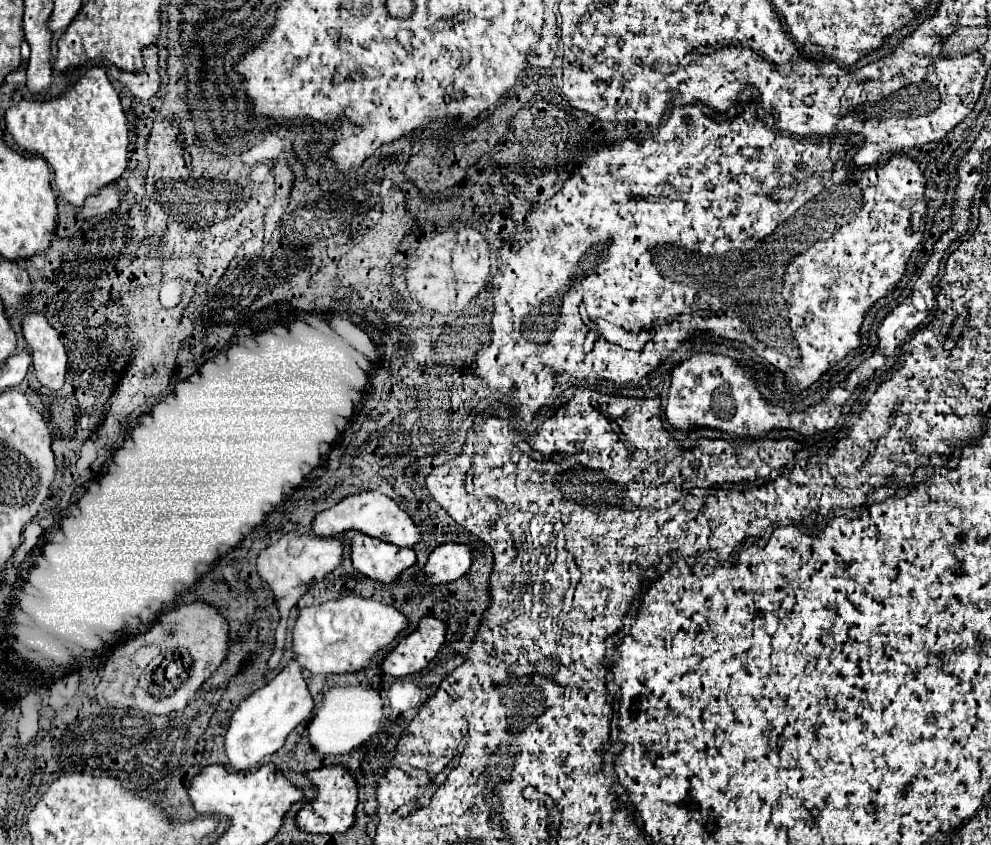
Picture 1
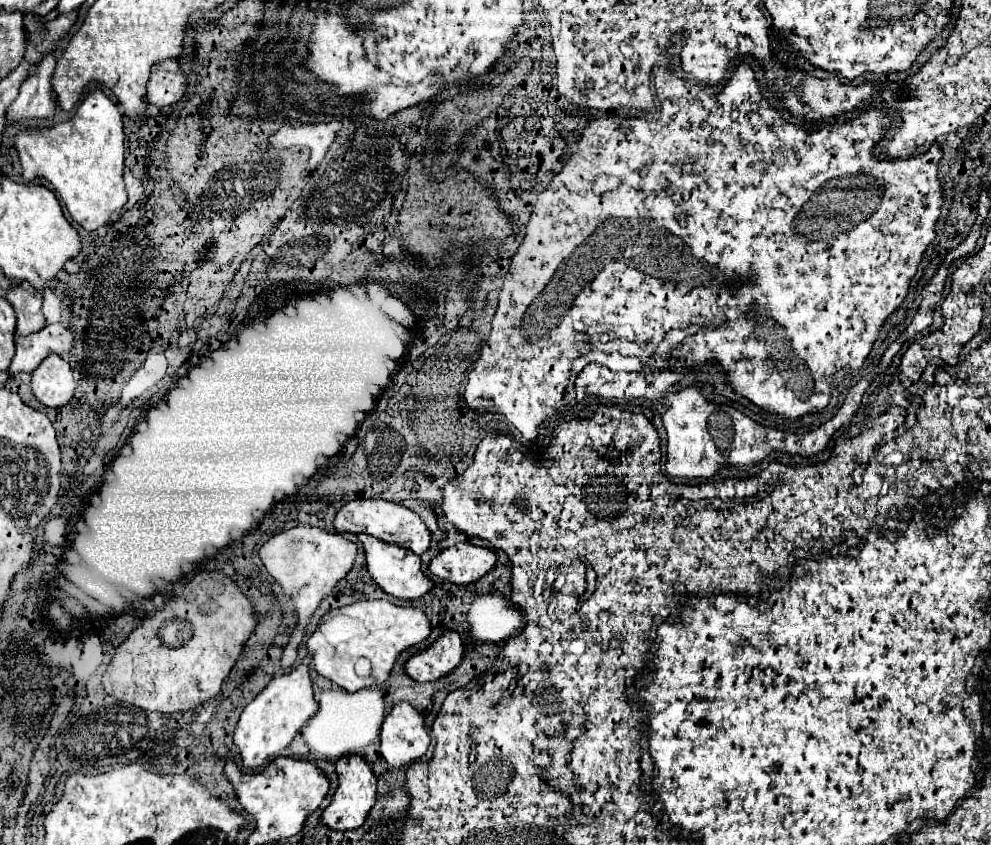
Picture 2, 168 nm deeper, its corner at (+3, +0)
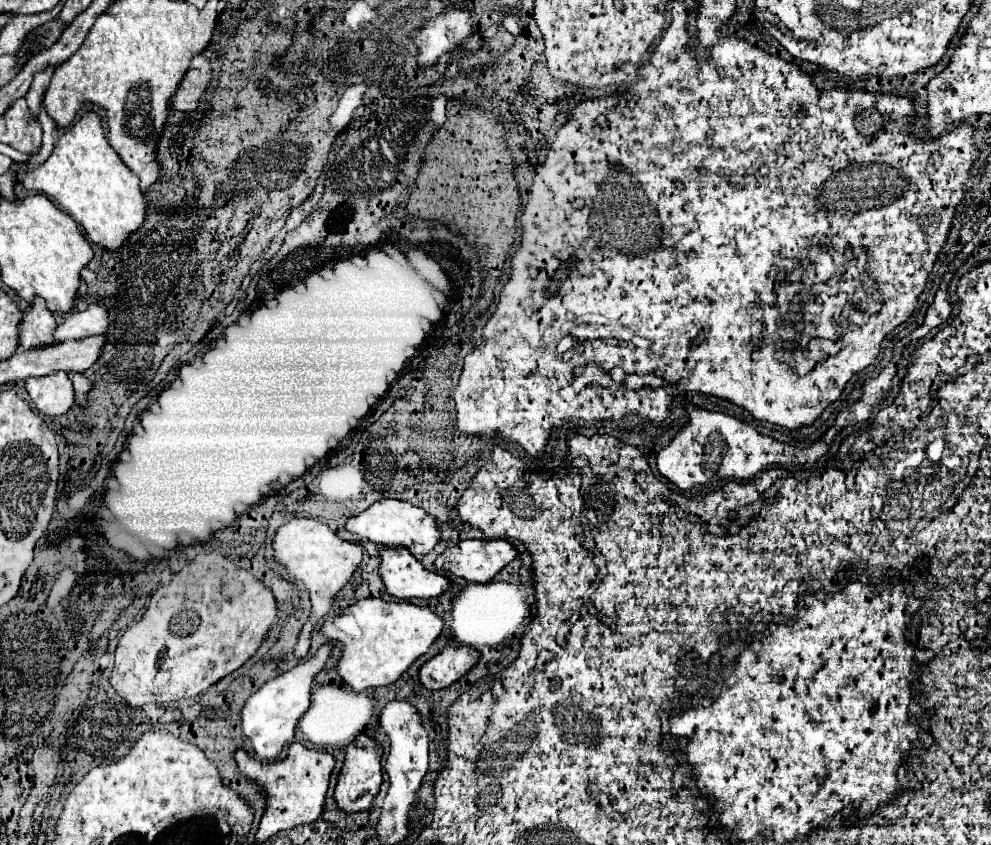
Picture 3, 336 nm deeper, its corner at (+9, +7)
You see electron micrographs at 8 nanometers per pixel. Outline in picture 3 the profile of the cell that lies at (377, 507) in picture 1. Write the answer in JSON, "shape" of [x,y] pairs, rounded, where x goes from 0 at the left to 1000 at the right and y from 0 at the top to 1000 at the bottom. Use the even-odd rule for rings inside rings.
{"shape":[[[387,591],[379,593],[373,602],[365,605],[359,612],[353,612],[349,619],[349,626],[365,638],[371,638],[379,643],[381,647],[408,647],[412,650],[422,664],[434,654],[440,643],[444,640],[444,624],[436,609],[426,605],[424,600],[418,600],[412,593],[402,593],[402,591]]]}

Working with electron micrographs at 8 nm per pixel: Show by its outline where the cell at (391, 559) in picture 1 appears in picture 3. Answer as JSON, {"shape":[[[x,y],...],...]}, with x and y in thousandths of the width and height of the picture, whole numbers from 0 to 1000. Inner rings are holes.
{"shape":[[[412,650],[383,652],[385,688],[390,699],[402,709],[438,709],[454,697],[454,688],[426,671]]]}

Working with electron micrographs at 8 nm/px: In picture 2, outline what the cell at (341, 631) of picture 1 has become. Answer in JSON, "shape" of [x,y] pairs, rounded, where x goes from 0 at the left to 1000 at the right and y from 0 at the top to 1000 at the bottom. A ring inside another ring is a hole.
{"shape":[[[363,710],[345,717],[323,731],[321,743],[311,755],[309,767],[315,776],[315,791],[351,819],[385,809],[400,776],[432,755],[434,736],[422,720],[400,717],[390,710]]]}

